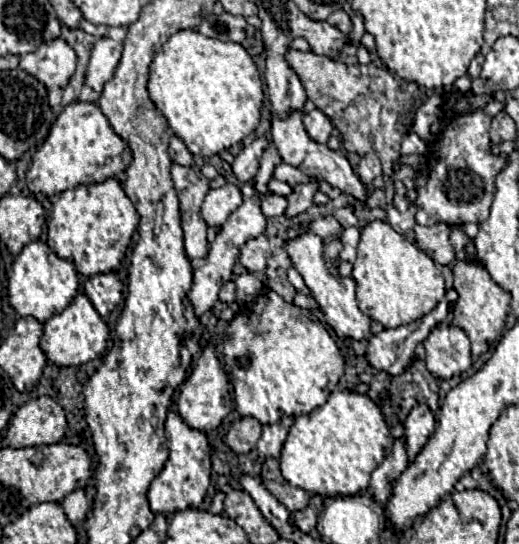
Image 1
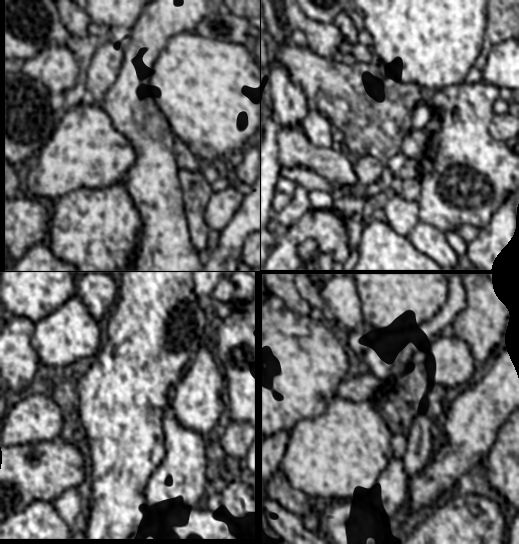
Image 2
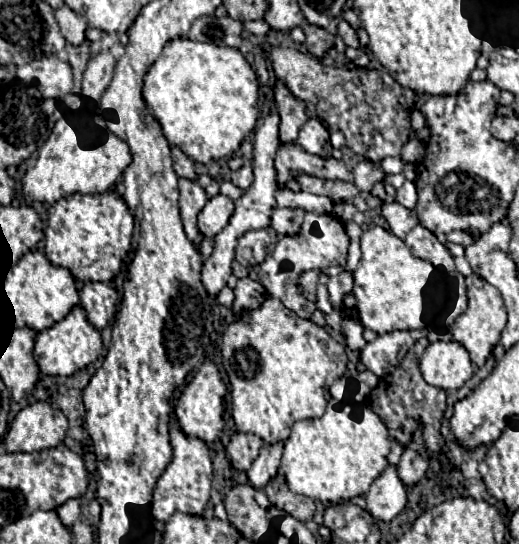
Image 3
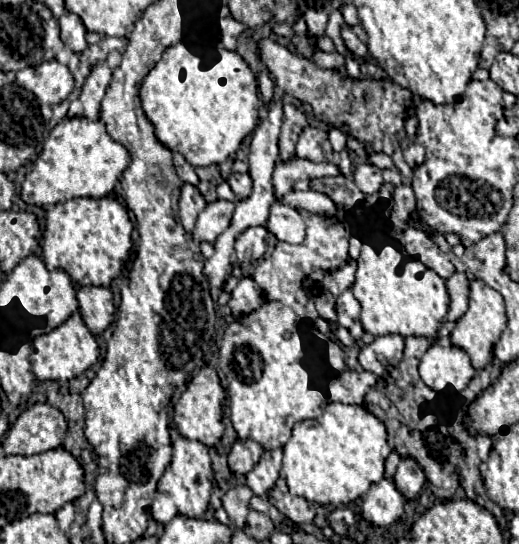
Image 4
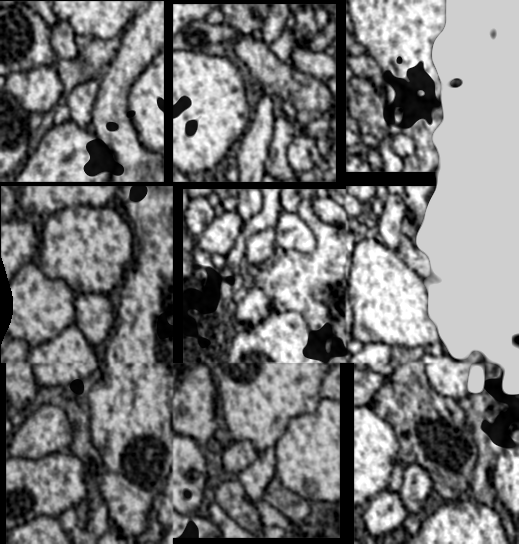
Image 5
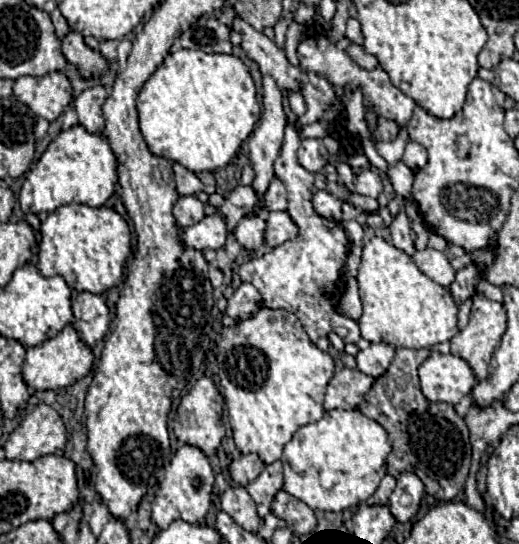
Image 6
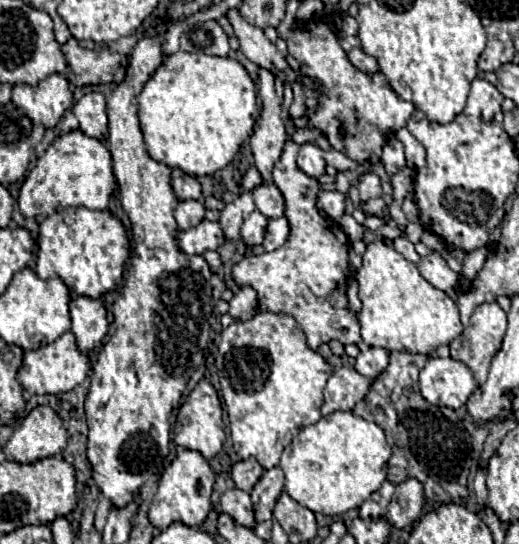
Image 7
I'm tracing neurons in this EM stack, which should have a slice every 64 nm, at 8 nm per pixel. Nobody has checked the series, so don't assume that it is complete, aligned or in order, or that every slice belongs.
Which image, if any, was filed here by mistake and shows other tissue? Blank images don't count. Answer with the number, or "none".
none

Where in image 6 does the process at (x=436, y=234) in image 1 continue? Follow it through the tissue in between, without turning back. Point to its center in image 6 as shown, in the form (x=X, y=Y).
(x=436, y=265)

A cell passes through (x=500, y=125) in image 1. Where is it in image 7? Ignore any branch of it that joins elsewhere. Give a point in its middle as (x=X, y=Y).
(x=515, y=122)

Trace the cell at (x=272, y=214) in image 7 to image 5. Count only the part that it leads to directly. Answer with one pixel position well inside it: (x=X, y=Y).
(x=290, y=201)

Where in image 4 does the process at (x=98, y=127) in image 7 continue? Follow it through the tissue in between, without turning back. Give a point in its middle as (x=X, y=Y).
(x=96, y=86)

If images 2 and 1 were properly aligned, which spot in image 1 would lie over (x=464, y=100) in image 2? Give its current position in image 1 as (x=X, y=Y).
(x=463, y=102)

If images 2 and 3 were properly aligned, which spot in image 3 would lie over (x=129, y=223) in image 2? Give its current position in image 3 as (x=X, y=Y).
(x=125, y=224)

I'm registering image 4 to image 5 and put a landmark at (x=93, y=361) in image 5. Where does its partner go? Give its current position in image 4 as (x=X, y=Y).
(x=93, y=356)

